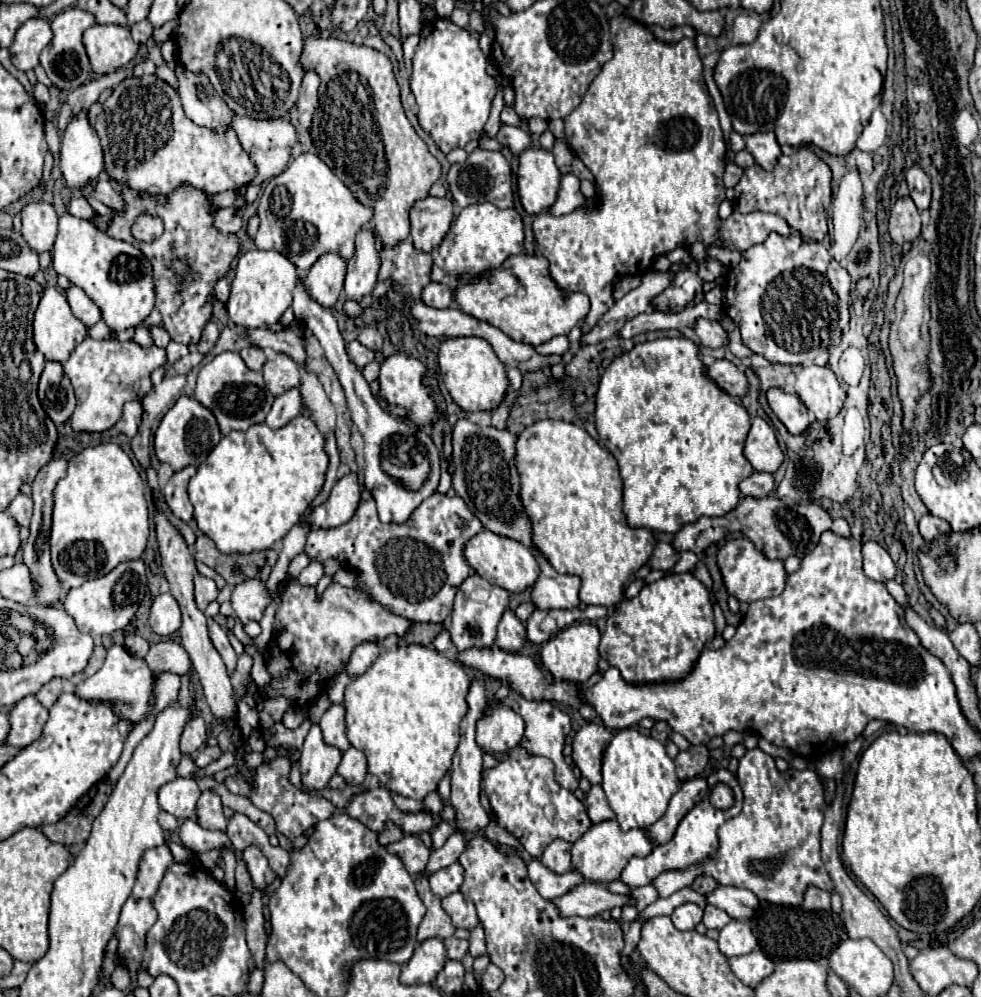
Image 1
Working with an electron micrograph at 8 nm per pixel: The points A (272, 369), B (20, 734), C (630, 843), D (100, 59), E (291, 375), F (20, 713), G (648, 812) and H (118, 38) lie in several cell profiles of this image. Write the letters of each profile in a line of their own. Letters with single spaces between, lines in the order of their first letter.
A E
B F
C
D H
G

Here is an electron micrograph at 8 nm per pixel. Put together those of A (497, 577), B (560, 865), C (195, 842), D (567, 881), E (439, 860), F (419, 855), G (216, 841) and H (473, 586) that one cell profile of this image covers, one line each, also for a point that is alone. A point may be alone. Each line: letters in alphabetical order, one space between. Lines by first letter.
A
B
C G
D
E
F
H

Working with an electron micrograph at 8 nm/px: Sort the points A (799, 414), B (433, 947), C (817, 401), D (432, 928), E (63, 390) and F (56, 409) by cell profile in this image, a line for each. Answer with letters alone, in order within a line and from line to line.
A
B
C
D
E F

